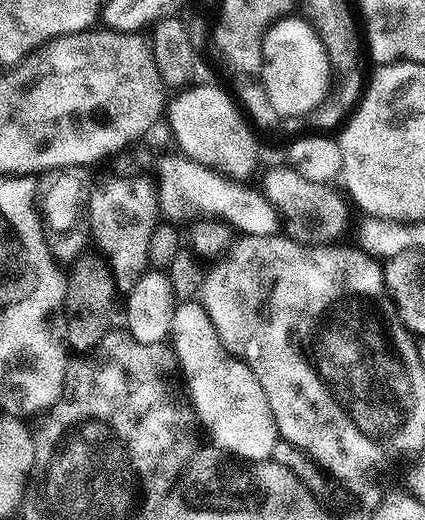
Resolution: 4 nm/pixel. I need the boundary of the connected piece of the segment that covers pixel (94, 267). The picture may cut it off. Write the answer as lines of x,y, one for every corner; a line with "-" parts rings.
84,253
77,257
67,272
65,305
66,341
71,348
90,353
111,330
110,323
116,311
117,283
113,271
103,256

